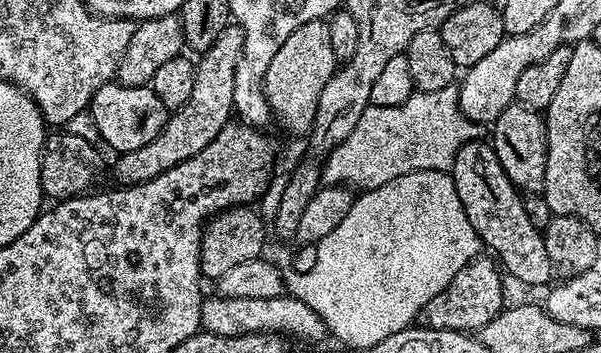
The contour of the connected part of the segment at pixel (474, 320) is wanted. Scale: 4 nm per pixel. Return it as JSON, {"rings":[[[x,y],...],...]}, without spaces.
{"rings":[[[478,257],[473,259],[443,289],[443,293],[435,293],[431,301],[425,306],[423,319],[426,324],[435,329],[448,331],[463,331],[477,333],[487,321],[491,321],[506,306],[505,291],[501,288],[502,268],[498,260],[493,257]]]}

